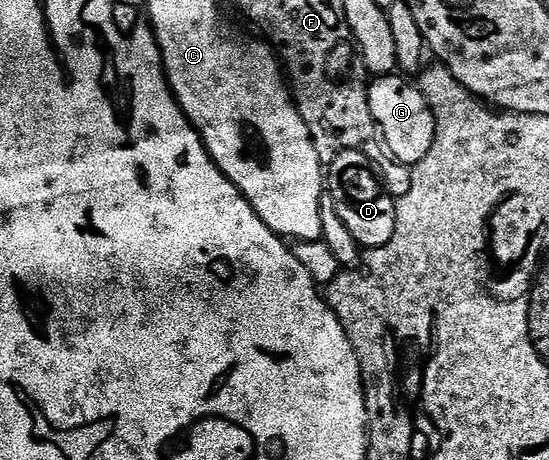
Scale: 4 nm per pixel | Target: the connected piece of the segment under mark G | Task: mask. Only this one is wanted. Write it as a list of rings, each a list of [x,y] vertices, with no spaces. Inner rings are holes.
[[[399,74],[381,76],[370,81],[367,89],[369,110],[375,119],[376,129],[387,148],[406,166],[414,166],[429,154],[435,141],[435,119],[418,83],[409,81]]]

